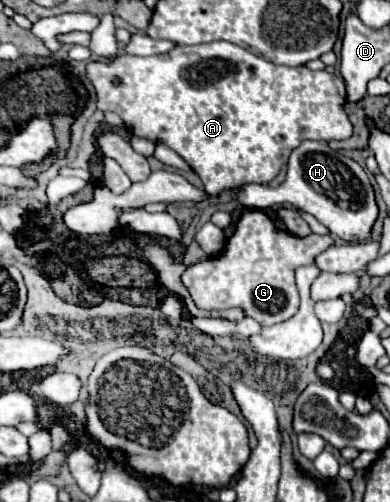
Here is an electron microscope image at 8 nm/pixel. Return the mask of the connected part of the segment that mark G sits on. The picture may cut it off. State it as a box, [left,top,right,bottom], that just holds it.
[183,211,333,325]

